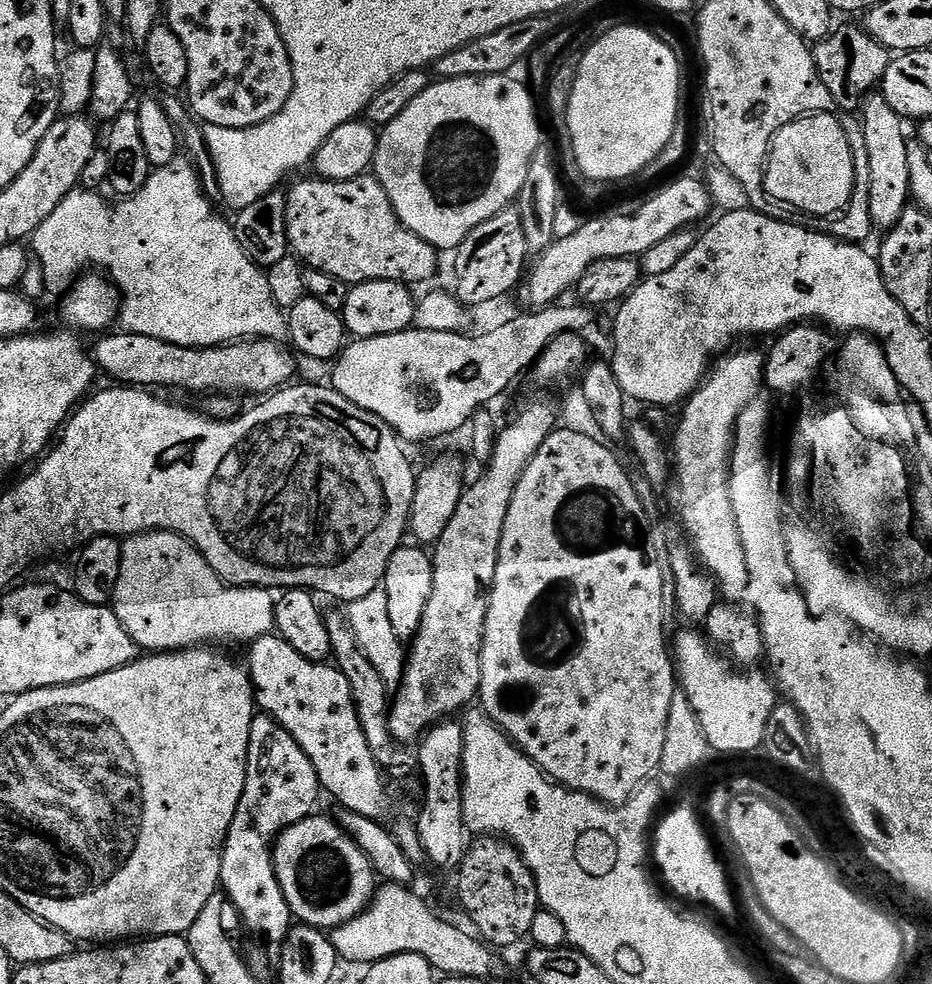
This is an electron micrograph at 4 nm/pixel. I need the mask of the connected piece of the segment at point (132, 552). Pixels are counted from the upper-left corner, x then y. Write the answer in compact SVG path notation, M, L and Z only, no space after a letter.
M145 532L142 536L129 536L123 541L118 586L114 590L111 607L116 609L116 617L122 626L126 626L126 634L134 638L137 649L156 654L161 650L216 646L219 640L251 642L267 636L275 629L275 601L267 588L224 583L203 554L183 536L175 532Z

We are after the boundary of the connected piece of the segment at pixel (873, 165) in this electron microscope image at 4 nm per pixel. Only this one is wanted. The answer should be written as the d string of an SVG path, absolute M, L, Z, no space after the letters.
M872 94L863 101L862 123L866 138L866 155L870 157L870 218L876 230L893 228L910 207L912 187L908 166L909 137L904 137L905 121L886 102L882 94Z

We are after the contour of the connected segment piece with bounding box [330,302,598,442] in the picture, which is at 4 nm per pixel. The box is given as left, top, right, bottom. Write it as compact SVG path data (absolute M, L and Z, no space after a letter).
M575 302L569 308L560 308L561 306L549 306L533 311L528 316L516 316L513 320L508 320L505 324L500 324L497 328L492 328L489 332L484 332L481 336L472 336L473 334L465 334L463 332L447 332L446 334L438 334L437 332L427 332L426 330L409 330L407 332L399 332L398 334L386 334L378 338L366 338L365 340L357 339L356 344L349 343L344 351L340 353L335 361L334 367L330 372L330 384L335 388L338 394L342 394L342 398L346 398L350 402L354 402L354 406L358 406L362 410L366 410L370 414L374 414L378 418L382 418L382 422L386 422L401 441L408 440L436 440L439 436L448 436L451 432L456 432L460 427L467 425L471 421L472 416L485 406L491 405L491 400L496 400L524 371L526 373L533 367L540 355L546 351L547 346L553 339L564 333L581 334L586 326L590 326L598 320L597 313L591 307L585 306L583 303Z

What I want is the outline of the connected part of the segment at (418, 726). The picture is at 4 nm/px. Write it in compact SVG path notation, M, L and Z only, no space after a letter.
M528 404L508 425L499 429L496 437L496 445L493 448L493 457L487 467L480 472L480 480L476 480L465 487L462 498L458 502L458 510L454 510L454 518L450 518L450 526L446 526L446 531L442 534L442 538L431 553L432 565L434 566L434 590L430 594L430 602L426 602L426 614L422 614L422 626L418 630L418 634L410 641L410 651L406 656L404 665L404 677L400 682L400 687L395 689L394 695L390 700L388 710L388 726L396 740L401 742L419 741L424 733L430 728L436 727L437 724L447 721L457 712L463 713L477 699L480 690L480 671L482 670L482 662L480 655L482 654L482 642L484 641L484 623L486 622L486 614L488 613L488 595L492 592L492 583L494 582L494 574L498 566L498 550L502 542L502 530L506 526L506 514L510 510L510 502L514 498L514 490L518 486L518 482L522 478L522 474L526 470L526 466L538 454L538 450L542 446L542 442L546 442L546 438L557 427L558 412L554 407L551 408L548 404Z

